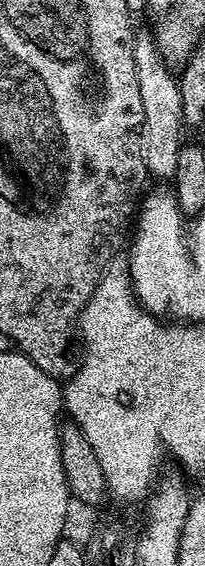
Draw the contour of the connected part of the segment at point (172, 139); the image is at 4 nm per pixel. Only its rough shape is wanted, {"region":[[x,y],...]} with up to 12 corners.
{"region":[[151,34],[132,44],[149,176],[176,174],[182,93]]}

